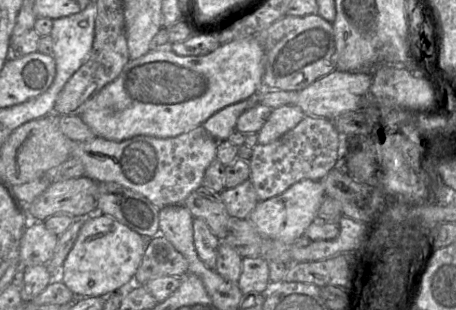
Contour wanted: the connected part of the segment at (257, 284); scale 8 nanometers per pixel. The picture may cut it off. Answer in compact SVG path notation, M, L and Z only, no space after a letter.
M244 257L241 275L237 282L243 294L266 294L269 291L270 274L268 262L262 258Z

